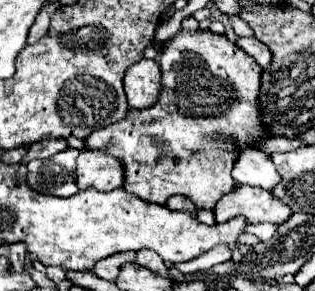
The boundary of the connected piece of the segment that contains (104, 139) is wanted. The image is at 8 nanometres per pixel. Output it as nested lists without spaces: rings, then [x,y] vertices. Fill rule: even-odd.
[[[181,30],[173,40],[163,46],[161,58],[161,92],[159,100],[143,110],[129,110],[127,116],[115,124],[99,128],[87,138],[89,148],[99,148],[117,156],[125,168],[125,190],[141,200],[165,204],[173,194],[187,196],[197,208],[213,210],[221,196],[233,192],[239,184],[233,180],[231,170],[239,158],[239,146],[255,146],[271,136],[271,128],[265,128],[259,108],[261,72],[263,68],[253,62],[253,56],[245,54],[227,36],[213,34],[211,30]],[[155,138],[165,138],[167,148],[159,152],[153,146]]]

